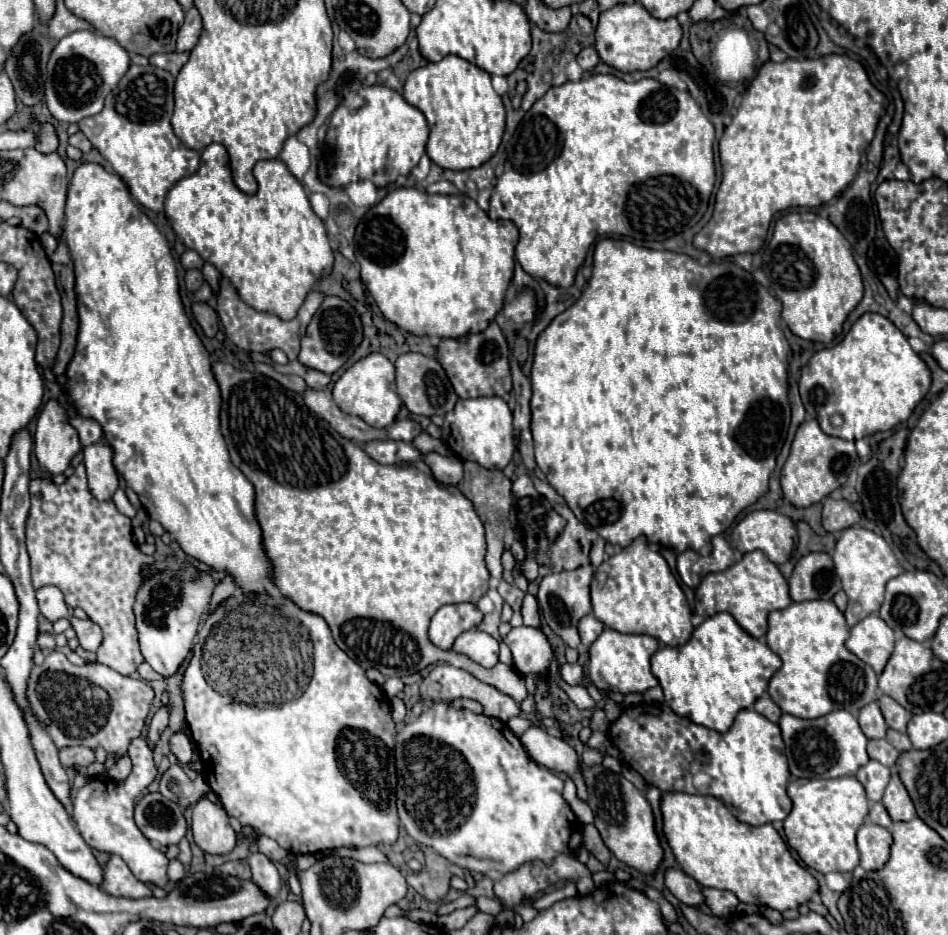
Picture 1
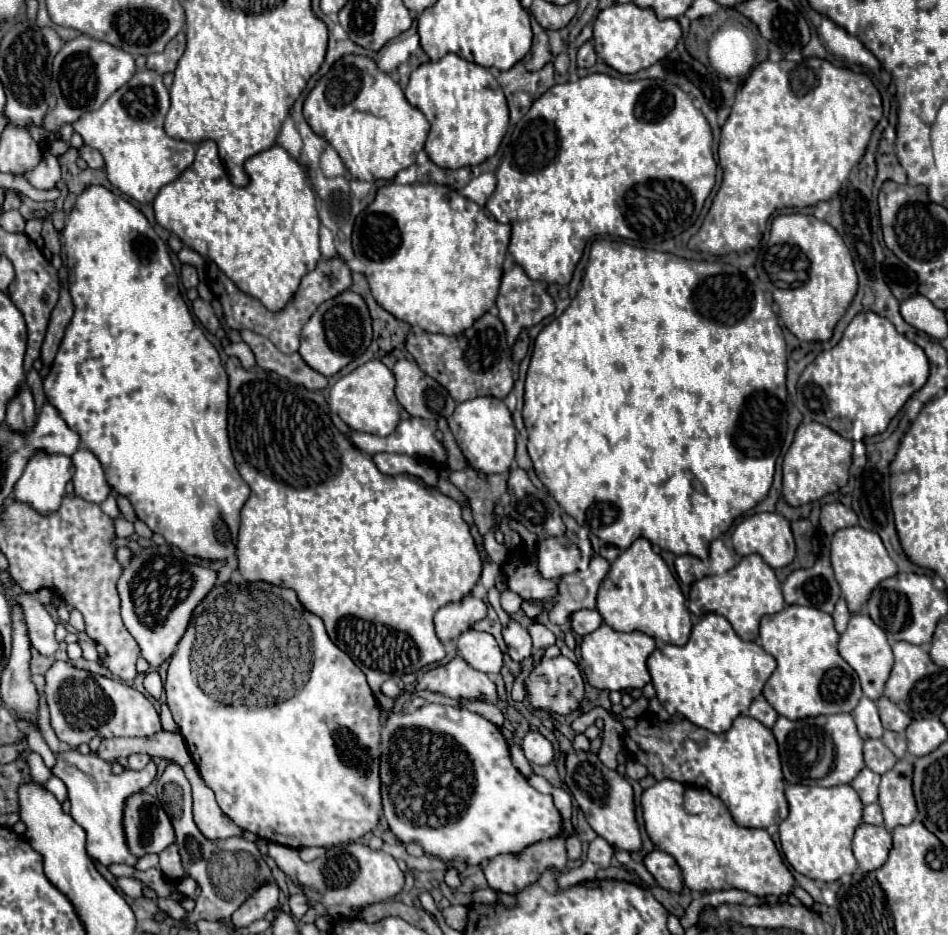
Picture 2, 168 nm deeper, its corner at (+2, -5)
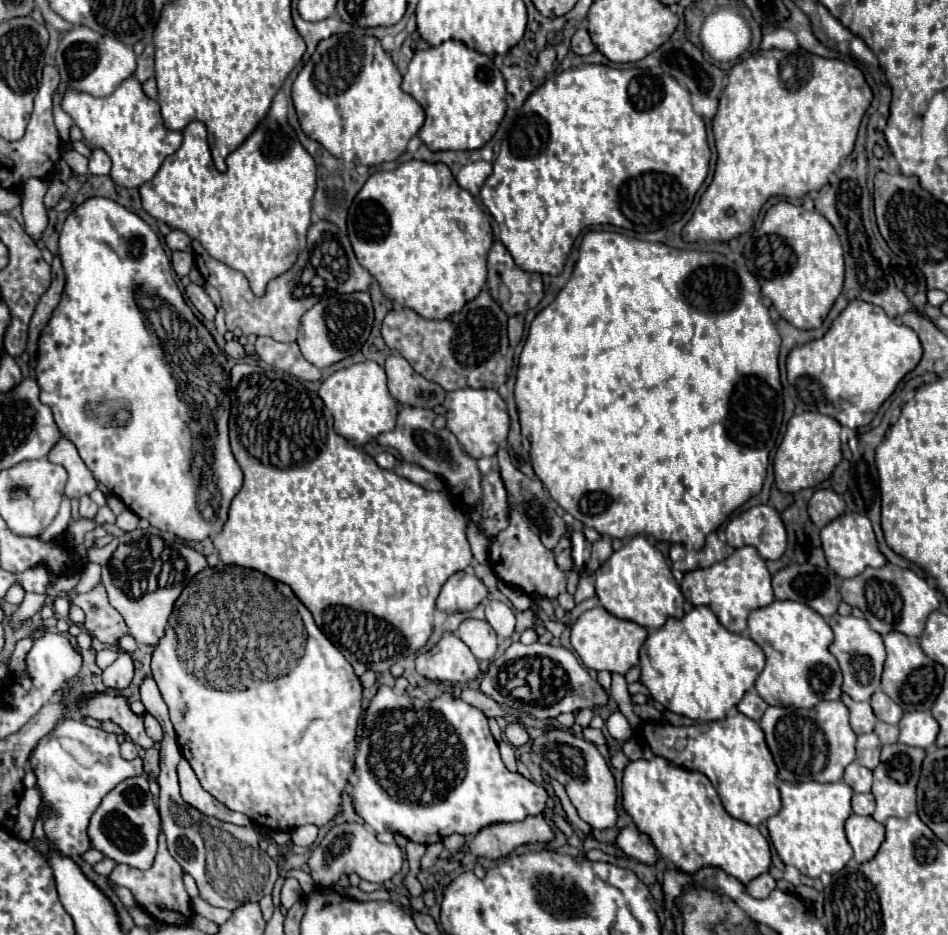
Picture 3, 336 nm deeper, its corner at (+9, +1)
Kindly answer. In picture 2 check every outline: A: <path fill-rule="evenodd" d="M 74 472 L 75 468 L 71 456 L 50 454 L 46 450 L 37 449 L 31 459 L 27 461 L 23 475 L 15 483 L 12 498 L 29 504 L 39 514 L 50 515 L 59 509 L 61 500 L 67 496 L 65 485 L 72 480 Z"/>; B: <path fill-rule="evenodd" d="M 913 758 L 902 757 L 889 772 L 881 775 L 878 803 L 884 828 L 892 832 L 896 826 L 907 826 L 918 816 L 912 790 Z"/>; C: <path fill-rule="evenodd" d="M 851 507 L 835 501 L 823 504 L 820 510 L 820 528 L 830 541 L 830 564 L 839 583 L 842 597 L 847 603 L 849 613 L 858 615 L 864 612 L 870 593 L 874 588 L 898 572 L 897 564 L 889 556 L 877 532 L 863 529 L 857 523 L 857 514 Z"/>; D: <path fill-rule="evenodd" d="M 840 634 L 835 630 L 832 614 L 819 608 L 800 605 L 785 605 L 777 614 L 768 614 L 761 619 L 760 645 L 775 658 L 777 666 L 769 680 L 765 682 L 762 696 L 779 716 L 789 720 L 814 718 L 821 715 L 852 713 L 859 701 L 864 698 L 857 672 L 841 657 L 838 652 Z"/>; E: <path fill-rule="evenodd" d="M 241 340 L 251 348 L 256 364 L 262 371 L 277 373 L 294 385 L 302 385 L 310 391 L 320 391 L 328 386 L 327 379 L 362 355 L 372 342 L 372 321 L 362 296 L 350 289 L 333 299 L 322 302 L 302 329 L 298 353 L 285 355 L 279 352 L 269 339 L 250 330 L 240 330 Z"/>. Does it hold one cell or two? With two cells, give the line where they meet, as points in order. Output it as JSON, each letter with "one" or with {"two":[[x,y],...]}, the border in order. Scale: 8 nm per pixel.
{"A":"one","B":"one","C":{"two":[[857,525],[838,529],[828,538]]},"D":"one","E":{"two":[[298,353],[308,365],[327,378]]}}

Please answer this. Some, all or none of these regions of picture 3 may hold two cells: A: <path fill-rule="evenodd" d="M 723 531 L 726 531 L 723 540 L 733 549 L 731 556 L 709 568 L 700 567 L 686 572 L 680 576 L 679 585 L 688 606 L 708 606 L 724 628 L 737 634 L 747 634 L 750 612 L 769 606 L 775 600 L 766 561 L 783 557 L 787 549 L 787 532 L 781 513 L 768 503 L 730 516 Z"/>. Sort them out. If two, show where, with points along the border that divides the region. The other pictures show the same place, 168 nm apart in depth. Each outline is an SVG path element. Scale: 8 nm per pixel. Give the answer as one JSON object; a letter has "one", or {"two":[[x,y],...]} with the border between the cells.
{"A":{"two":[[733,549],[742,545],[751,545],[765,561]]}}

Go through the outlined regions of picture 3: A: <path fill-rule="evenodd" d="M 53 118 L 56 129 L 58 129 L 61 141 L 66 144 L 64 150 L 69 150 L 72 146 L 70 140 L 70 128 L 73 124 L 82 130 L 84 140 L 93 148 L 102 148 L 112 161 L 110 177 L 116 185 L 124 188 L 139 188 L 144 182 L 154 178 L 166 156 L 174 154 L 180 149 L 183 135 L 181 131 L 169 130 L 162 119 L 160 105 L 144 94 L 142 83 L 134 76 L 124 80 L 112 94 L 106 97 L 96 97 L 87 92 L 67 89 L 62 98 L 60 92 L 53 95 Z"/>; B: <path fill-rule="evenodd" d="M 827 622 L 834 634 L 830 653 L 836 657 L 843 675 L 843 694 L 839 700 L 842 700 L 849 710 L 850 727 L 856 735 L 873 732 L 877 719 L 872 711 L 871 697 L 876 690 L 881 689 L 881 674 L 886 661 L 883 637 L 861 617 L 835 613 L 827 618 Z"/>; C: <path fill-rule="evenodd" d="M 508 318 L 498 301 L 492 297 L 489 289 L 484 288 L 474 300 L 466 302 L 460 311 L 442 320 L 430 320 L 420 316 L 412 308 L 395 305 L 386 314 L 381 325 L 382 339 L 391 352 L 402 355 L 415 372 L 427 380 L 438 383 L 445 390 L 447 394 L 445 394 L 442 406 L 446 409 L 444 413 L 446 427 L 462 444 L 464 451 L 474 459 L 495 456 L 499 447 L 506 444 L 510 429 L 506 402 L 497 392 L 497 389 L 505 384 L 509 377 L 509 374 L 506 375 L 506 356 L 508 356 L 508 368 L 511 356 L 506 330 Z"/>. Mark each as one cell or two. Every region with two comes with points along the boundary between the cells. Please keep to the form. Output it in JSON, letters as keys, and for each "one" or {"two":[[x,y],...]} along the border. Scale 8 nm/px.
{"A":{"two":[[61,98],[60,106],[69,115],[73,123]]},"B":{"two":[[843,693],[847,693],[855,700],[870,701]]},"C":{"two":[[496,389],[464,387],[450,390],[447,393]]}}

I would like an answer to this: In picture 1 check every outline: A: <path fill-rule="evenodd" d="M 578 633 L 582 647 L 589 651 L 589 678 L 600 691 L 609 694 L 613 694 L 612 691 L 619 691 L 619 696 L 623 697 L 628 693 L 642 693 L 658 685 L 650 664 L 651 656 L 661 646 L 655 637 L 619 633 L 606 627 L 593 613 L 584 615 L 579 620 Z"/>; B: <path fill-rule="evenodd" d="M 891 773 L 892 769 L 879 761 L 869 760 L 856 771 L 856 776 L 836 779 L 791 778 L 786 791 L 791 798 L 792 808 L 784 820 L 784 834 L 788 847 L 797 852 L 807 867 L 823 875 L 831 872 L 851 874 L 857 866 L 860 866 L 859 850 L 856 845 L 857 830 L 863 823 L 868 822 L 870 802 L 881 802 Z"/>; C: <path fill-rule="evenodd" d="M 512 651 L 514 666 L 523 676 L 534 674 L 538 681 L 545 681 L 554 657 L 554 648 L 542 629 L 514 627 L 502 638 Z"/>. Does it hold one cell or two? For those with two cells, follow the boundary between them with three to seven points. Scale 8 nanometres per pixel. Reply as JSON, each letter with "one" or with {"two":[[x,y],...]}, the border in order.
{"A":{"two":[[605,626],[590,644],[585,647]]},"B":{"two":[[856,776],[864,790],[865,796],[870,801]]},"C":"one"}

